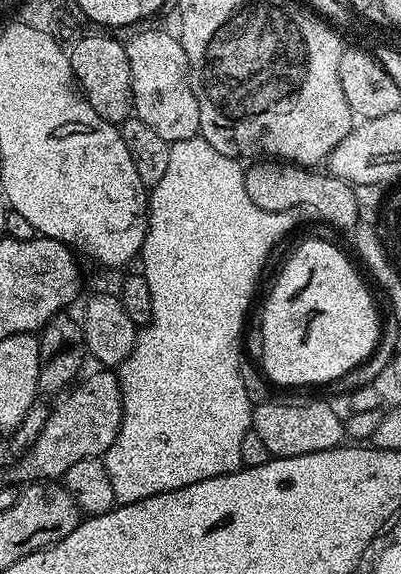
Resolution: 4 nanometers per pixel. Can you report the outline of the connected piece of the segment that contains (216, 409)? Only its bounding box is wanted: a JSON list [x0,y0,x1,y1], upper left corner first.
[103,135,298,505]

